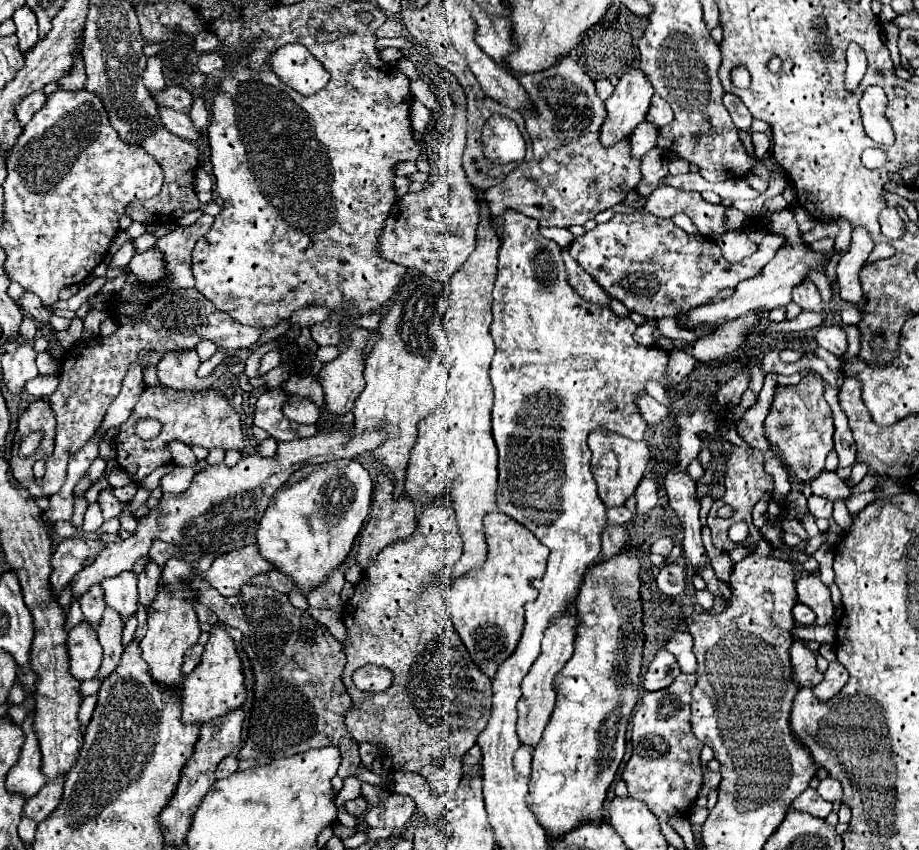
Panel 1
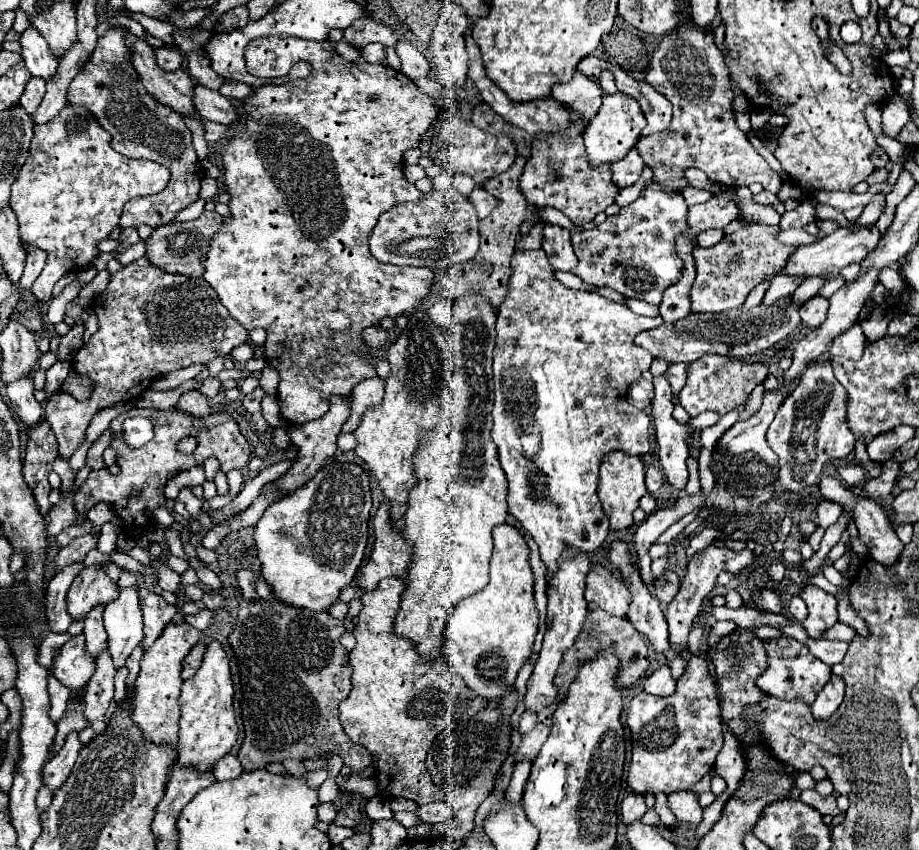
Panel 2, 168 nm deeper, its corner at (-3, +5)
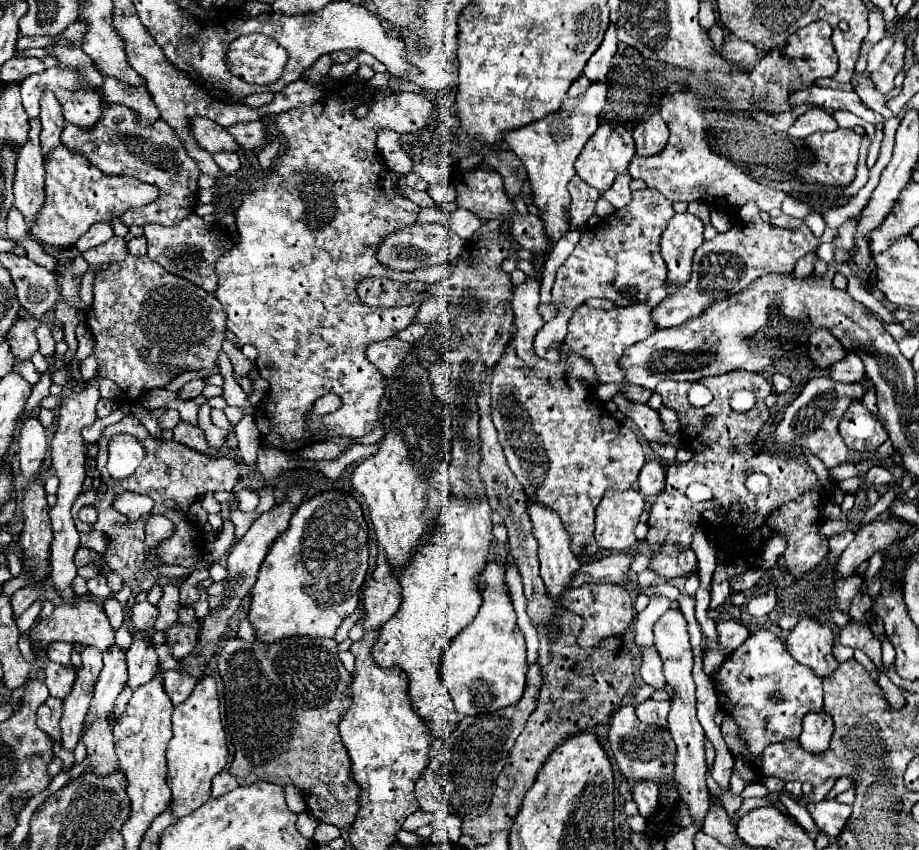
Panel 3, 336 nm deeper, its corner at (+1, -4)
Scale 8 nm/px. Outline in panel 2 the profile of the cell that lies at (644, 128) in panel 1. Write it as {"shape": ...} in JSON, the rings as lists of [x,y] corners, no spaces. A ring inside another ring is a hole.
{"shape":[[[633,149],[629,155],[625,155],[625,159],[621,163],[613,163],[611,181],[619,189],[631,187],[631,185],[635,185],[639,181],[643,169],[645,169],[645,163],[643,163],[641,155],[637,155],[637,149]]]}

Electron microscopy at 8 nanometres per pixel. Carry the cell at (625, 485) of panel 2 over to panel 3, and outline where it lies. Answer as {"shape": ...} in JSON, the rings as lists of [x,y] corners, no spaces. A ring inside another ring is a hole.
{"shape":[[[629,488],[625,492],[605,492],[595,512],[595,540],[599,548],[607,550],[631,550],[637,542],[633,530],[643,512],[645,498],[639,490]]]}

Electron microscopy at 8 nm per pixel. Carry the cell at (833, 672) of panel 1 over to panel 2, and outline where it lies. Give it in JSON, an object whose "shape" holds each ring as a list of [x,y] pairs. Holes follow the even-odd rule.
{"shape":[[[833,675],[829,679],[829,683],[823,687],[823,691],[817,695],[815,703],[811,705],[813,719],[817,719],[817,721],[829,719],[837,711],[837,707],[841,705],[843,693],[845,693],[845,683],[841,683],[841,679],[837,679]]]}

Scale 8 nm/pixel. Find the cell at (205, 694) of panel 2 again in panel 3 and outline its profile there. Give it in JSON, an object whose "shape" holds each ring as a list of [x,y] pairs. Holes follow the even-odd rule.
{"shape":[[[211,674],[201,676],[191,696],[175,706],[173,712],[173,738],[167,746],[167,784],[173,792],[171,808],[175,816],[183,818],[197,810],[211,798],[211,778],[219,774],[229,758],[227,738],[221,724],[217,682]]]}

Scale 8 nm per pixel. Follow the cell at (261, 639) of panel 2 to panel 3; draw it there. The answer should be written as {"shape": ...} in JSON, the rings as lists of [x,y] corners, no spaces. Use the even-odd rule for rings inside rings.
{"shape":[[[289,636],[281,642],[265,644],[261,640],[245,642],[241,638],[227,638],[223,650],[217,654],[219,674],[225,684],[225,712],[227,726],[233,734],[235,758],[229,766],[231,776],[241,784],[259,780],[273,784],[295,784],[303,790],[307,812],[319,822],[347,828],[353,824],[359,810],[361,786],[351,776],[351,760],[347,748],[337,732],[339,718],[351,704],[351,674],[343,668],[333,638]]]}

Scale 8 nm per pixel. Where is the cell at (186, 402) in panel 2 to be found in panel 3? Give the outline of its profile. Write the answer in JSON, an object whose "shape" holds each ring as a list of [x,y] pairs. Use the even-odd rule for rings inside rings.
{"shape":[[[179,422],[175,428],[173,428],[173,440],[177,440],[177,442],[181,442],[181,444],[185,444],[185,446],[189,446],[189,448],[195,448],[195,450],[199,450],[199,452],[211,452],[209,450],[209,444],[207,444],[207,440],[205,440],[205,434],[203,434],[203,430],[199,428],[199,426],[195,426],[195,424],[189,424],[189,422]]]}

